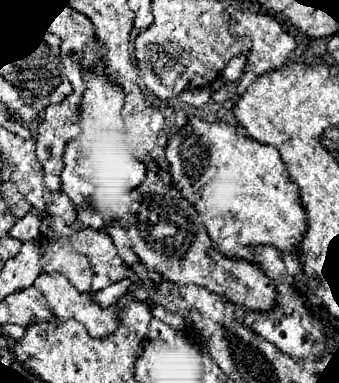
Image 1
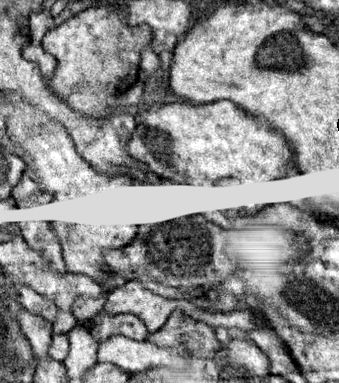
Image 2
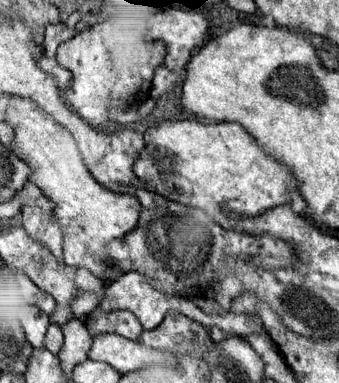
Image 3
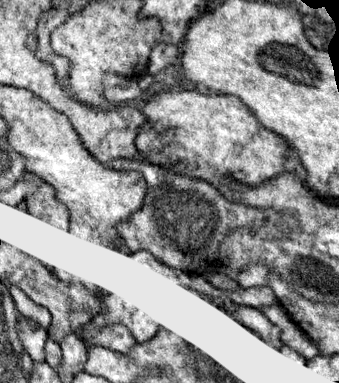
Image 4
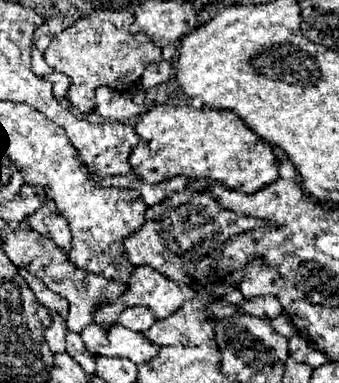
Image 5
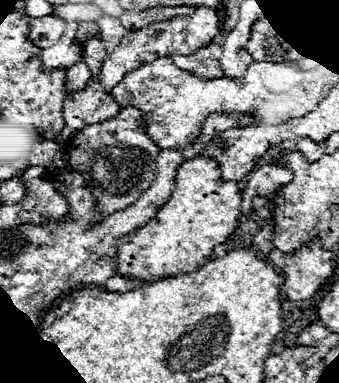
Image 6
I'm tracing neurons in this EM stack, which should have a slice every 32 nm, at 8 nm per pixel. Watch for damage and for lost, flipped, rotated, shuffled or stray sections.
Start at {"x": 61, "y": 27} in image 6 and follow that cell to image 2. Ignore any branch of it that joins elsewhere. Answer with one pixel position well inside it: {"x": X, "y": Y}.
{"x": 104, "y": 382}

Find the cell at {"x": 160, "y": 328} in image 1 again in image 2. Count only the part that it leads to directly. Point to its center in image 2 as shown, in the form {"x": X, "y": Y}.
{"x": 227, "y": 336}

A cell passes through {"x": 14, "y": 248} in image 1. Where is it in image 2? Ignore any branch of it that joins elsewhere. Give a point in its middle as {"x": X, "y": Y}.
{"x": 58, "y": 349}

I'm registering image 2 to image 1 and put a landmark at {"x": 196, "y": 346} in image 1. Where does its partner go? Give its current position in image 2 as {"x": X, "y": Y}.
{"x": 269, "y": 328}

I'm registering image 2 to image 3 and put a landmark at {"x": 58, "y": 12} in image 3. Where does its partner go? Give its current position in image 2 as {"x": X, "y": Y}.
{"x": 42, "y": 1}

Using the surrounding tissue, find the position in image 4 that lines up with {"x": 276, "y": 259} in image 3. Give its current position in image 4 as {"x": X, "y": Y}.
{"x": 281, "y": 232}

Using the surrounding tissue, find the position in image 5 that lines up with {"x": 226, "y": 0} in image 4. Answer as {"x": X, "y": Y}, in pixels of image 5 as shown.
{"x": 216, "y": 11}

